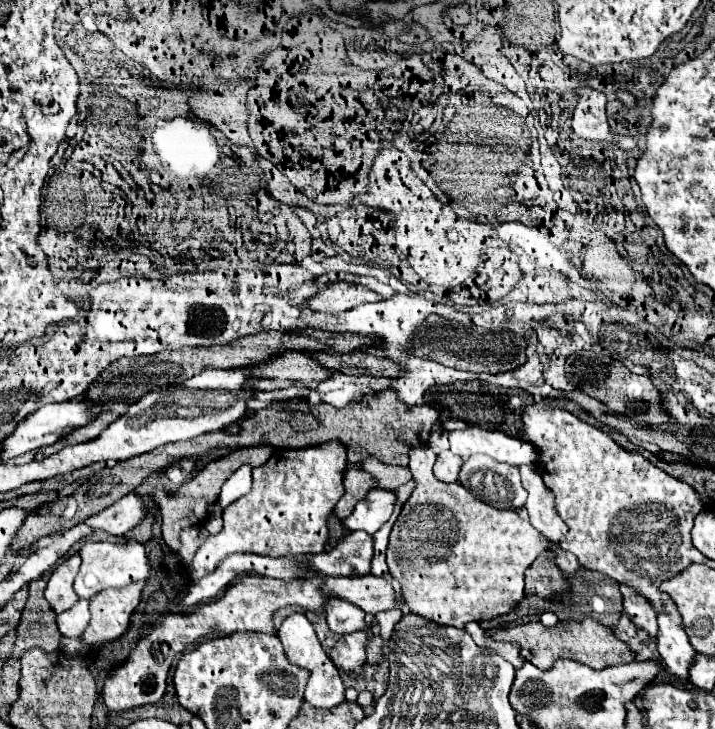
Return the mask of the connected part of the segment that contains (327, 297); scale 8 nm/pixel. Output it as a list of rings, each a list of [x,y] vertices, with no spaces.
[[[338,281],[338,283],[330,283],[320,293],[308,297],[306,303],[312,311],[342,313],[342,311],[348,311],[348,309],[358,307],[362,303],[372,303],[372,301],[380,301],[380,299],[382,299],[380,295],[372,293],[366,287],[346,283],[346,281]]]

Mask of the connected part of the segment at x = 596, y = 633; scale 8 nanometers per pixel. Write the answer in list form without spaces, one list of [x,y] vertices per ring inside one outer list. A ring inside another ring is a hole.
[[[584,619],[584,621],[560,621],[554,627],[546,627],[540,621],[538,623],[524,623],[518,627],[510,627],[510,629],[496,629],[492,633],[494,641],[510,641],[520,645],[520,655],[534,663],[538,669],[550,669],[554,659],[558,657],[568,657],[574,661],[580,661],[588,667],[594,669],[604,669],[610,665],[624,665],[634,661],[634,653],[626,647],[626,643],[622,643],[620,639],[616,639],[616,635],[606,629],[604,625],[596,623],[594,619]]]

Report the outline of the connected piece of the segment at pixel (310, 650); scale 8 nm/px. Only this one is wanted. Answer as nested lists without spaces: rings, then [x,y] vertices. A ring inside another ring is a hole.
[[[304,613],[288,615],[284,619],[284,623],[280,625],[280,629],[278,629],[278,639],[282,641],[286,659],[290,663],[294,663],[298,667],[304,667],[304,669],[308,669],[312,673],[310,681],[308,681],[308,687],[306,687],[304,692],[304,700],[306,702],[314,705],[314,707],[320,707],[320,709],[330,709],[330,707],[336,707],[336,705],[344,703],[344,683],[342,683],[342,677],[340,677],[338,669],[334,667],[334,663],[330,661],[330,657],[326,655],[326,651],[322,649],[318,637],[316,637],[314,627],[306,619]]]

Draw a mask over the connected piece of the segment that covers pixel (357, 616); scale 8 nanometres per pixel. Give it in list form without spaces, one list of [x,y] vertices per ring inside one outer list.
[[[330,601],[330,609],[326,609],[328,627],[336,635],[346,635],[364,629],[364,615],[366,613],[362,613],[362,609],[346,601]]]

